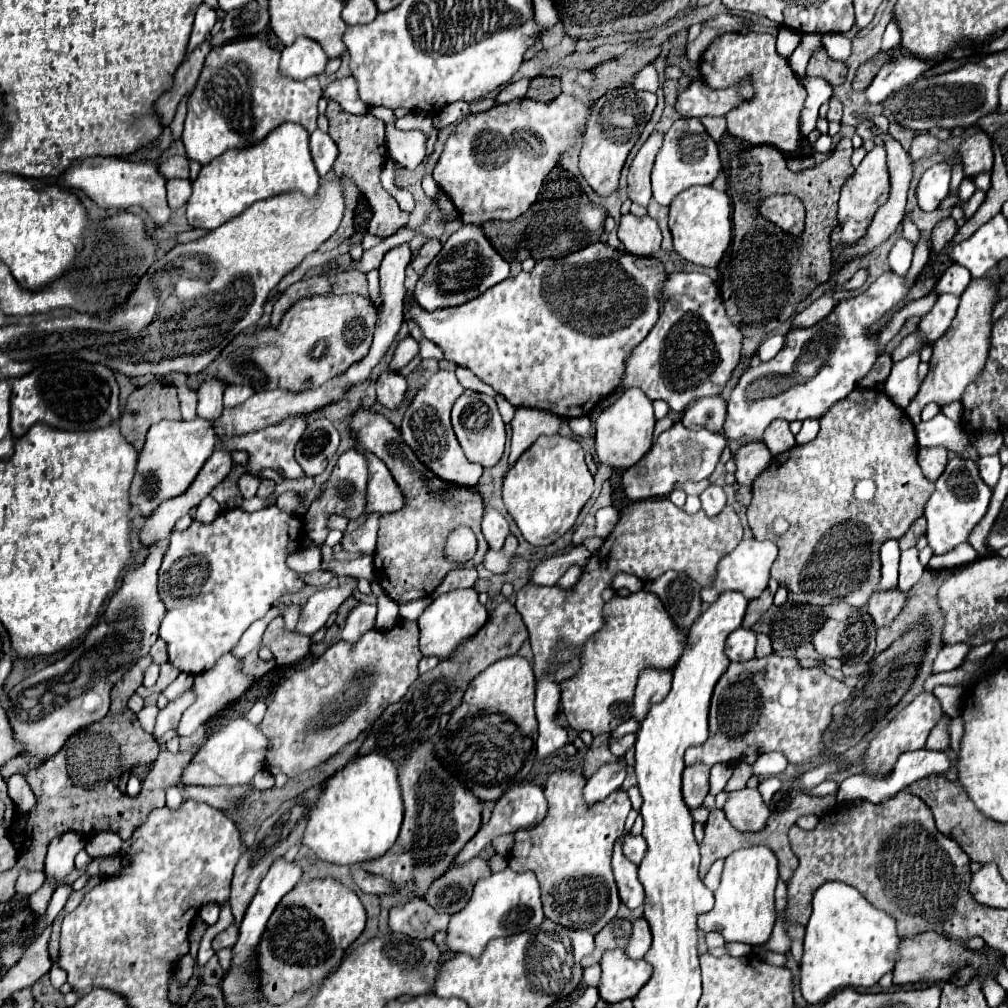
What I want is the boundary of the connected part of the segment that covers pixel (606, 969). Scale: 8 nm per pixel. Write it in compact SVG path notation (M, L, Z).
M614 949L602 955L602 979L598 985L600 997L608 1003L636 997L636 993L650 981L652 965L644 959L630 959L626 951Z

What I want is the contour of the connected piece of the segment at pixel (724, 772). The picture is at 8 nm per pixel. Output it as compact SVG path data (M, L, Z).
M716 765L710 769L710 795L718 795L732 775L732 765Z

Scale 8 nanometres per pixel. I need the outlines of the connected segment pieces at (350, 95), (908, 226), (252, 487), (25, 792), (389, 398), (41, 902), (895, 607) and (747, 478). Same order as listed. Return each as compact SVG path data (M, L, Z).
M344 77L326 87L326 97L332 101L338 101L344 111L352 115L364 115L368 113L368 105L358 97L358 83L354 77Z
M906 216L904 217L902 224L902 236L909 241L912 241L912 244L916 247L920 238L920 232L918 231L917 227Z
M242 475L238 479L238 489L242 491L244 499L252 499L256 495L258 485L260 485L260 477L254 477L254 475Z
M16 773L14 777L8 779L8 795L12 797L14 805L22 813L28 813L36 805L36 797L34 797L34 793L22 773Z
M390 369L382 371L378 381L376 381L376 393L378 393L378 401L388 407L388 409L396 409L406 393L406 379L400 373L394 373Z
M44 883L34 895L30 895L30 909L34 909L38 913L38 917L44 917L50 897L52 897L52 887L48 883Z
M892 589L886 593L878 593L878 591L872 593L872 597L868 601L868 613L874 619L874 625L878 629L890 625L902 611L904 601L906 601L906 593L902 593L898 589Z
M751 442L741 446L734 455L737 483L751 486L771 459L772 455L763 442Z

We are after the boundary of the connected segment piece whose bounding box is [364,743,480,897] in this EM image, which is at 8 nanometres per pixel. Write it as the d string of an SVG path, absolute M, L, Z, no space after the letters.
M424 743L416 753L410 753L398 771L406 807L398 841L390 853L382 855L378 861L366 863L364 869L372 875L386 877L400 897L424 897L426 889L452 867L460 849L480 829L480 801L468 789L462 789L456 777L446 773L434 759L430 743Z

